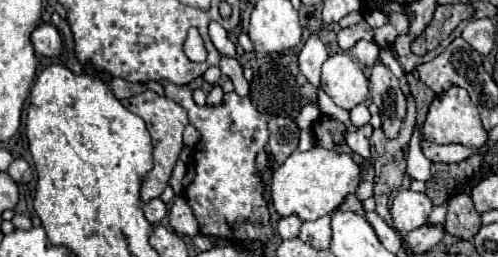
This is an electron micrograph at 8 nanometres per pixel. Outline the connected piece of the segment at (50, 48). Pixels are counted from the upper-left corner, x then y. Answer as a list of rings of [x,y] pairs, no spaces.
[[[40,22],[32,32],[32,46],[42,56],[58,56],[62,48],[62,38],[56,26]]]

